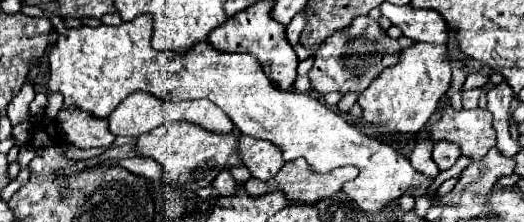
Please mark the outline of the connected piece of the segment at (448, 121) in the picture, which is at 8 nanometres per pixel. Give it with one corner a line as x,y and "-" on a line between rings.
445,107
441,121
427,131
433,141
447,139
459,143
463,155
477,161
495,145
495,129
491,121
493,117
485,109
453,111
453,107

